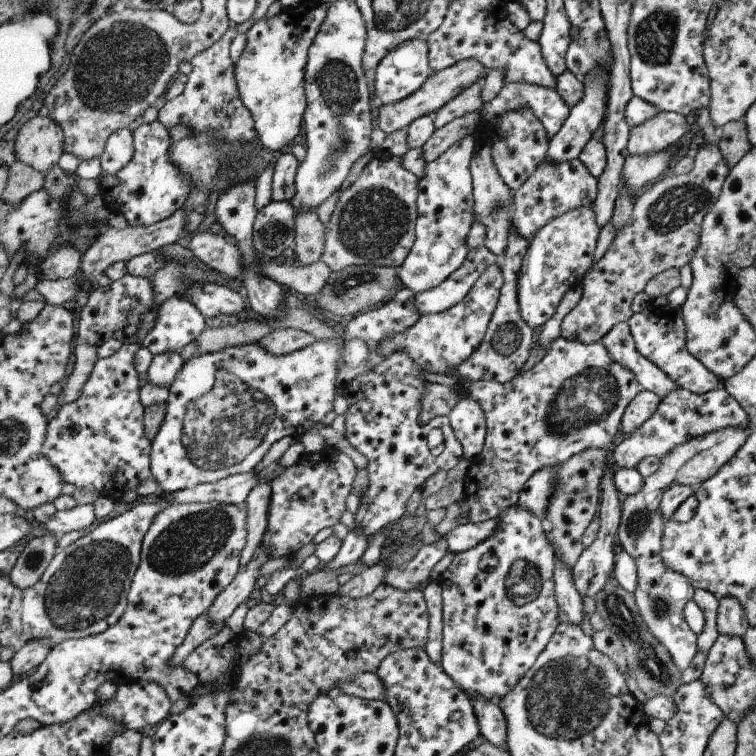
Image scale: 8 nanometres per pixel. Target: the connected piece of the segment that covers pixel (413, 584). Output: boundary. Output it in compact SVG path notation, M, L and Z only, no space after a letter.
M441 537L437 542L423 546L405 569L388 568L384 582L403 592L417 590L431 581L433 568L448 552L449 542L446 537Z

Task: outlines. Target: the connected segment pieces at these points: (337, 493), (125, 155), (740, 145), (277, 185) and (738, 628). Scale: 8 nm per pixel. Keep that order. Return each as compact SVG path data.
M333 450L329 457L306 456L272 480L267 527L260 541L261 546L271 550L272 559L291 558L302 546L313 542L323 528L339 524L348 510L347 498L354 492L357 470L350 456Z
M122 129L114 132L107 140L106 151L102 154L102 176L111 176L121 172L131 162L134 150L134 132Z
M741 119L726 122L718 131L717 150L721 152L727 168L730 169L751 148L745 124Z
M285 153L279 156L275 163L275 174L272 184L273 201L292 201L295 196L296 174L300 164L295 154Z
M720 598L716 608L716 629L719 634L741 638L748 622L741 604L735 598Z

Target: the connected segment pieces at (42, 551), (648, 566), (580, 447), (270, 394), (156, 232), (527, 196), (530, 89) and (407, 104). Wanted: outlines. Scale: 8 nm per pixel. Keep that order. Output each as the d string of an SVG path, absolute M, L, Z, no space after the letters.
M45 533L39 537L29 538L21 545L19 558L10 576L13 584L21 590L35 586L43 578L60 550L56 549L57 538Z
M727 426L685 440L683 444L671 448L667 455L659 458L657 470L642 478L639 492L621 497L616 542L618 549L631 555L635 561L637 586L632 594L635 606L647 630L661 642L667 654L671 656L673 664L681 671L689 666L696 651L696 635L687 626L682 613L684 604L692 599L694 588L687 582L685 576L667 569L662 563L662 557L659 556L662 548L662 531L665 530L665 520L659 512L659 501L663 492L672 484L691 486L695 491L743 446L751 431L749 426L746 428Z
M561 336L554 341L549 354L538 362L533 368L517 375L509 383L501 384L499 381L481 381L472 384L466 393L466 396L473 398L479 402L482 411L487 416L487 436L485 448L481 451L478 457L471 460L469 472L463 480L466 488L466 501L469 503L469 523L474 522L479 524L489 519L499 518L503 512L507 512L507 508L515 508L520 501L520 493L523 487L526 486L526 482L535 474L535 472L541 471L547 466L559 466L559 464L566 463L572 456L583 452L589 448L603 448L608 449L611 442L615 440L615 434L619 430L619 422L623 411L626 410L627 404L642 391L639 382L635 380L633 372L627 370L623 364L615 362L609 354L609 350L605 348L605 344L602 341L585 344L579 342L579 340L567 340L567 338Z
M344 337L344 344L339 344L339 342L335 342L335 340L319 340L317 339L317 342L313 342L311 346L308 346L304 349L299 349L298 351L291 352L289 354L277 356L277 354L273 354L273 352L269 352L269 350L265 350L265 348L261 348L260 343L253 343L253 344L245 344L245 346L229 346L229 348L225 348L225 350L221 350L219 352L213 352L209 354L199 354L199 356L196 356L195 358L191 358L191 360L187 360L185 364L183 364L183 368L179 374L177 374L177 378L175 378L175 382L171 385L170 388L170 395L167 401L167 416L165 416L165 420L163 422L163 426L161 427L161 430L159 431L159 434L157 434L155 440L153 441L152 446L152 453L151 453L151 468L153 472L153 476L156 478L156 481L159 485L161 485L161 488L163 488L163 491L165 494L171 494L171 492L179 492L179 490L185 490L189 488L195 488L199 485L205 484L205 483L216 483L219 482L221 479L230 477L231 475L236 475L239 473L250 473L253 471L258 464L262 463L263 458L265 458L266 454L271 450L271 448L274 447L275 443L278 443L279 440L282 438L285 438L286 436L292 436L297 438L297 434L301 432L309 432L310 428L317 428L317 426L321 425L321 420L331 412L331 410L334 410L334 404L335 400L337 398L337 387L340 386L338 382L339 378L339 366L341 366L341 358L343 358L343 352L345 348L345 337Z
M185 209L175 212L171 218L159 222L159 224L153 224L153 226L131 226L127 225L123 229L116 229L110 227L103 236L97 238L97 242L82 254L81 274L83 285L86 290L90 290L94 287L95 282L100 276L105 274L105 270L117 262L128 262L131 258L157 250L157 248L163 248L169 244L175 244L179 238L186 235L186 214Z
M580 158L557 164L546 160L516 191L514 196L516 210L512 228L515 228L525 240L530 241L543 226L551 224L551 220L577 208L593 207L598 199L598 179Z
M505 83L497 98L484 103L481 110L482 121L485 125L489 122L491 125L497 124L499 116L523 108L529 108L535 112L535 116L539 116L550 138L561 131L571 110L556 88L550 89L529 83Z
M469 58L469 60L463 60L445 70L437 71L423 84L423 88L419 92L415 92L415 94L408 96L397 104L383 105L379 111L379 128L387 136L402 128L410 127L418 118L423 118L423 116L427 116L431 112L436 113L444 106L447 106L451 100L455 100L461 92L465 92L473 84L477 84L480 81L483 82L488 71L477 58Z

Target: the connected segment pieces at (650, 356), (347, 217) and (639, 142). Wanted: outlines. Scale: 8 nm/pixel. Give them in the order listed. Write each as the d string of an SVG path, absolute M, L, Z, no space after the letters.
M668 305L649 307L645 311L632 313L625 322L633 337L635 350L651 364L655 364L671 382L675 382L675 386L679 386L679 389L688 390L696 395L716 389L719 378L713 376L685 348L685 328L679 309Z
M378 150L355 183L341 193L330 221L326 223L327 244L322 260L327 262L333 271L361 265L400 268L406 262L416 241L419 186L420 178L403 166L403 158Z
M658 111L657 116L629 128L626 144L628 154L647 156L659 152L678 143L685 132L687 122L684 116L673 111Z

